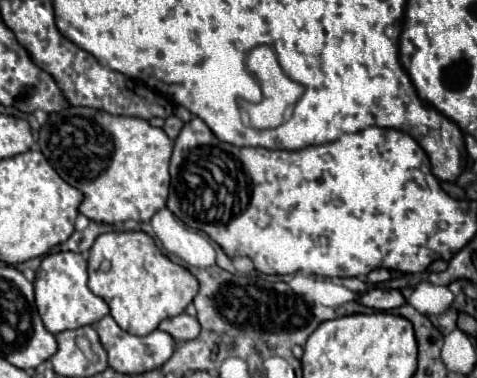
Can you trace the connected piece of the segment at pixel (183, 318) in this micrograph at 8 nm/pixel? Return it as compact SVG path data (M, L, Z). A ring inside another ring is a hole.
M181 313L177 317L171 317L171 319L165 319L159 323L159 329L171 333L175 337L175 341L191 341L199 335L201 331L201 325L197 321L197 317L191 317L187 313Z

